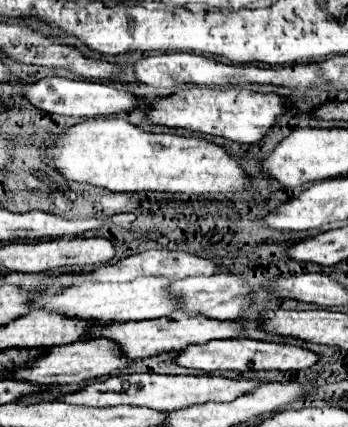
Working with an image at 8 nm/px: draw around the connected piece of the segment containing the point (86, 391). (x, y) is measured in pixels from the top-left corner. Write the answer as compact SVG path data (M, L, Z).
M118 374L106 380L96 380L86 384L84 388L62 394L58 400L74 406L146 406L154 410L180 410L182 406L204 404L204 402L230 402L240 394L260 386L256 380L228 380L220 376L162 376L162 374Z

